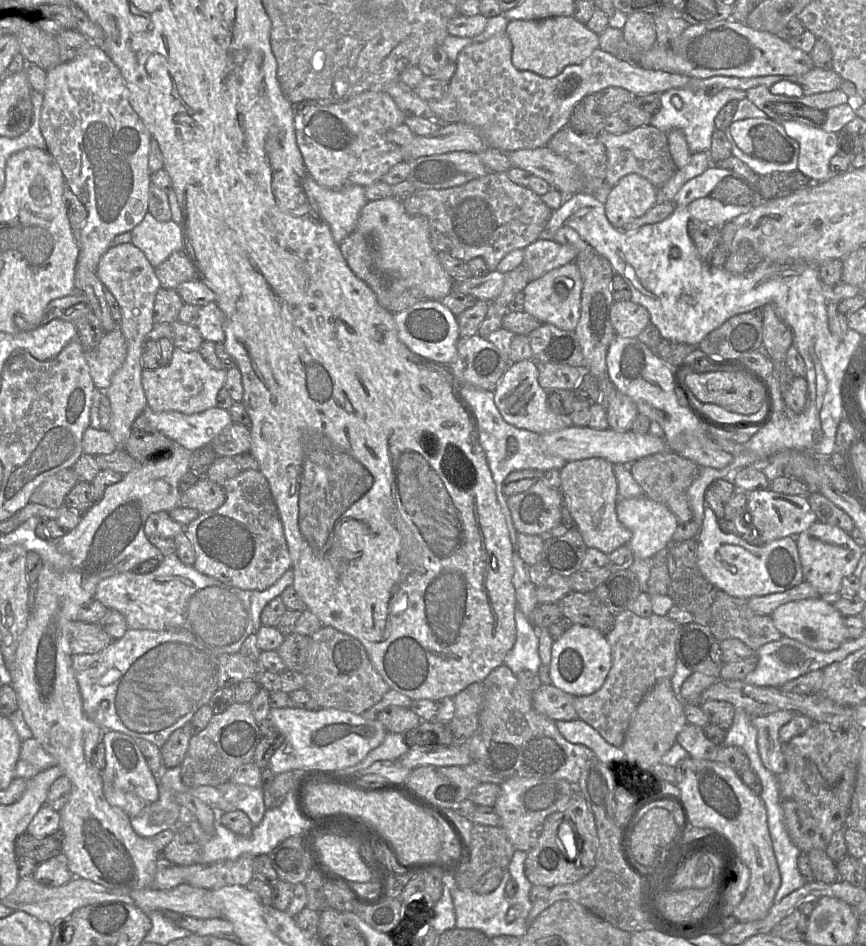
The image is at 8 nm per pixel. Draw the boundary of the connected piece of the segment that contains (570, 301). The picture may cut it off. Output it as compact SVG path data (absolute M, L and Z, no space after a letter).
M574 262L553 269L525 286L522 291L523 311L534 316L542 324L552 324L562 330L575 331L580 318L582 287L581 274Z

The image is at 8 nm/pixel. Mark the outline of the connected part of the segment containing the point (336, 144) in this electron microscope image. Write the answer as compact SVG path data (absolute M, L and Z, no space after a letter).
M366 91L341 103L298 108L294 114L295 136L308 174L320 186L330 189L347 184L367 186L381 180L392 166L403 161L400 146L390 142L386 133L395 126L405 124L406 117L407 114L385 91Z

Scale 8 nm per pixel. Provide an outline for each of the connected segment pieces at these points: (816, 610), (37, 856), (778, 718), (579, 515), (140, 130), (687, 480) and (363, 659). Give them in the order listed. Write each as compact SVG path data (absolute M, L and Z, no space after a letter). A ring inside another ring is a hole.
M817 597L790 601L777 607L770 616L783 636L798 640L816 650L832 651L850 639L844 623L845 617L834 607L830 598Z
M60 830L46 837L35 837L25 832L20 834L15 840L15 854L17 858L28 857L36 863L62 856L62 852L63 834Z
M779 710L767 716L752 717L757 729L757 746L763 765L775 775L786 769L783 754L784 744L779 738L779 731L797 713L793 710Z
M587 458L567 462L560 470L561 493L576 521L588 548L596 548L609 555L622 545L628 545L631 532L618 519L618 483L613 464L603 458Z
M90 42L89 47L75 59L46 72L40 129L46 150L61 169L64 184L86 208L87 216L79 232L79 255L75 268L75 290L82 291L85 278L96 271L113 239L130 232L148 213L152 174L148 168L148 157L152 136L129 102L129 92L119 69L94 42Z
M665 451L640 458L631 463L629 469L644 495L665 505L676 517L678 525L693 519L687 490L699 473L699 465L675 452Z
M331 626L310 635L308 660L301 672L305 689L320 708L334 708L362 715L391 689L373 667L363 644Z

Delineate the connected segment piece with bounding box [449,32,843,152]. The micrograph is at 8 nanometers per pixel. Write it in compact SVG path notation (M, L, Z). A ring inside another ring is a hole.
M506 32L465 47L458 55L456 71L449 81L458 108L459 120L477 128L488 147L505 152L536 149L568 125L574 106L585 96L608 87L621 87L634 97L662 93L670 89L703 91L713 95L725 88L747 91L764 85L771 93L801 97L839 89L842 78L833 69L813 67L802 75L768 75L756 77L712 76L690 77L660 70L647 70L596 48L581 64L566 66L553 78L545 78L531 71L519 70L511 61L512 43Z

